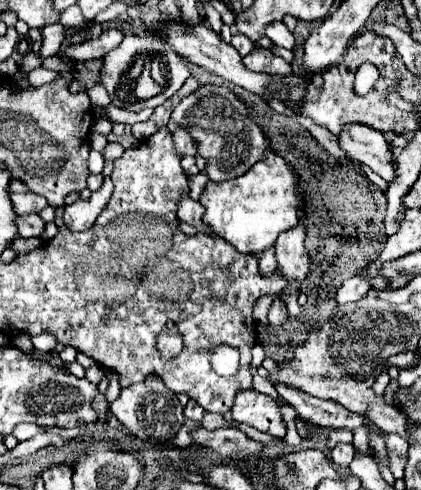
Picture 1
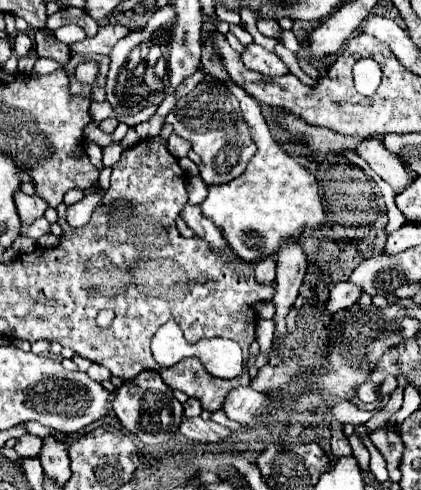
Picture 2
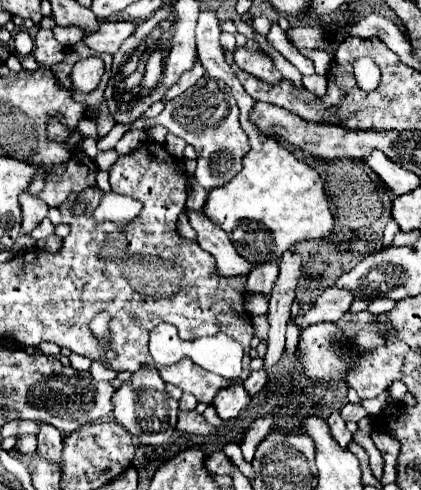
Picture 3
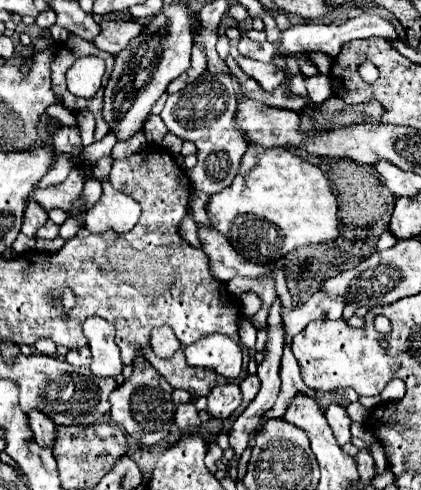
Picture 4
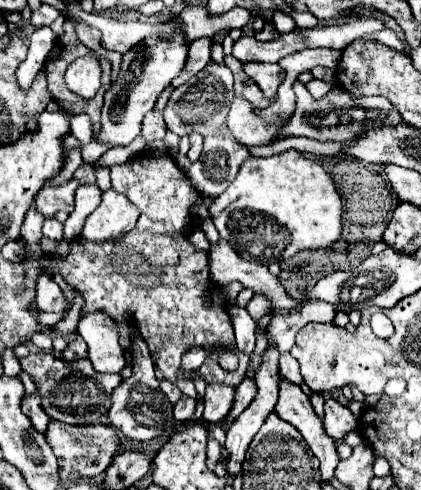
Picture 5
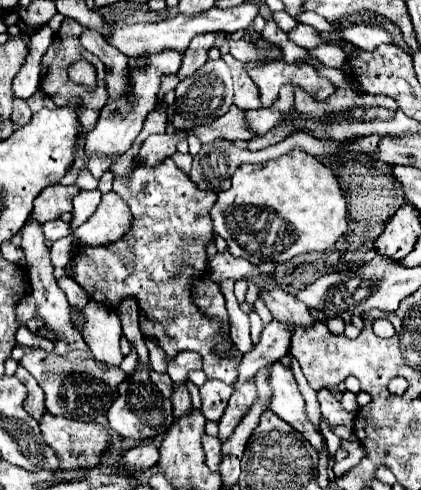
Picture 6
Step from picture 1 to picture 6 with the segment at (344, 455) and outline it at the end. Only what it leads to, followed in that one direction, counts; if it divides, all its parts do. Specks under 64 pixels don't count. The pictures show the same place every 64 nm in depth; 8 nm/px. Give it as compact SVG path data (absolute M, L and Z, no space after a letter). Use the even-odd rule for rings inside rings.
M328 390L318 392L318 402L320 402L322 416L326 422L330 422L330 426L354 426L356 412L344 410L342 404Z

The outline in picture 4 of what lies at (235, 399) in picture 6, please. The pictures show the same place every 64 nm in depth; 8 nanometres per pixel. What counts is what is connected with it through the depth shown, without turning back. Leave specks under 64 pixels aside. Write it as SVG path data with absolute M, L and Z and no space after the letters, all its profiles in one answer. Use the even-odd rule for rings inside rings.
M248 374L248 376L242 380L240 388L242 388L242 394L244 394L244 406L246 406L250 400L254 400L254 396L256 396L258 390L260 390L260 380L258 380L258 376L256 376L256 374Z

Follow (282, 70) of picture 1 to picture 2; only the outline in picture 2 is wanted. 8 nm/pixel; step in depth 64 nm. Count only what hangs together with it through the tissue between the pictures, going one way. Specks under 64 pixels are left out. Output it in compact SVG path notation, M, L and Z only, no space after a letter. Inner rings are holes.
M258 44L246 46L246 52L242 54L242 62L248 70L254 70L254 72L260 72L266 76L284 74L284 62L274 52L268 52L266 48L262 48Z

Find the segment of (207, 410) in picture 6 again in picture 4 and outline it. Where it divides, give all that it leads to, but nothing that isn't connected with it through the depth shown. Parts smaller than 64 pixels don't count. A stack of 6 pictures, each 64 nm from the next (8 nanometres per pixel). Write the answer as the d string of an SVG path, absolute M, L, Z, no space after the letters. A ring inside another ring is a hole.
M238 384L216 386L208 396L208 412L216 420L230 418L242 404L242 390Z

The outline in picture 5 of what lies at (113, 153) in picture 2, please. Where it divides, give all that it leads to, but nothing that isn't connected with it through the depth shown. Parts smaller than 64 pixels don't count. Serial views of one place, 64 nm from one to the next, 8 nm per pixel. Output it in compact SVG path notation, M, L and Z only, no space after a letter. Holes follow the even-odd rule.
M96 168L95 176L96 183L103 192L111 188L110 168Z

